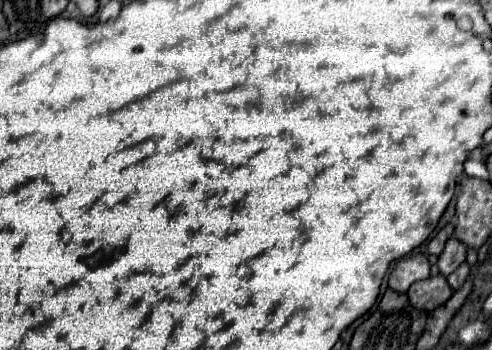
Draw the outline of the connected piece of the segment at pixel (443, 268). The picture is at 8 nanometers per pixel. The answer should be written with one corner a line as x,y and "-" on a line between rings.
454,236
448,238
448,242
444,246
444,252
438,256
438,268
440,268
440,272
444,276
452,274
464,260
466,260
466,246
460,240
456,240

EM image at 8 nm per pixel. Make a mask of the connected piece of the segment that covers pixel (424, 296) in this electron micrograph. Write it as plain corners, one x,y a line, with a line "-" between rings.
436,274
432,278
414,282
408,290
408,296
410,296
410,304
414,304
414,308
432,312
438,306
446,304
446,300
452,296
452,288
442,274

